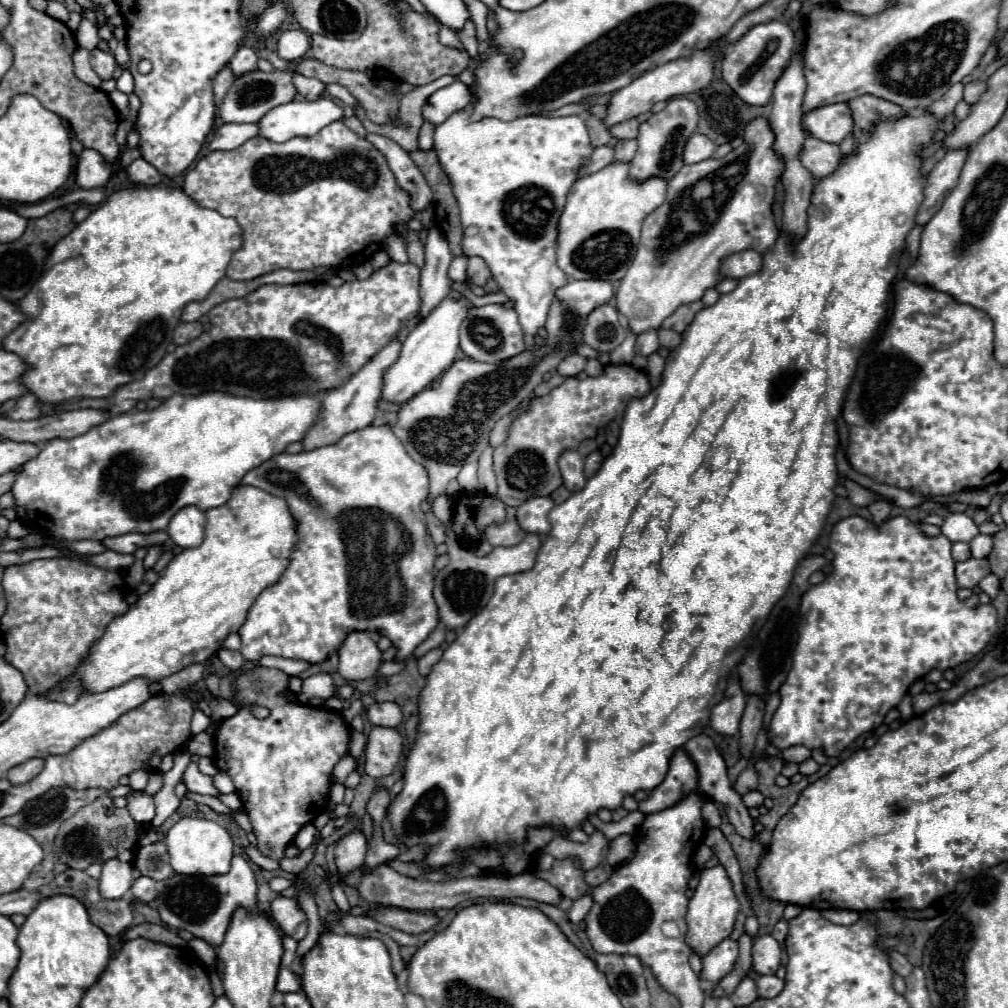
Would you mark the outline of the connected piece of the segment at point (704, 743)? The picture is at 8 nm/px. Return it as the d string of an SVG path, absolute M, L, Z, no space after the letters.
M697 734L697 736L693 736L691 740L687 740L685 750L689 752L689 756L691 756L691 758L695 760L695 764L697 764L697 770L699 770L699 790L701 790L701 794L707 796L709 800L713 800L713 802L725 806L727 818L729 818L729 822L733 824L733 828L737 830L737 834L741 834L741 836L745 836L745 838L755 838L753 818L749 816L745 804L741 802L741 796L731 788L731 782L729 782L729 776L727 776L725 760L723 760L721 754L717 752L715 742L713 742L707 734Z

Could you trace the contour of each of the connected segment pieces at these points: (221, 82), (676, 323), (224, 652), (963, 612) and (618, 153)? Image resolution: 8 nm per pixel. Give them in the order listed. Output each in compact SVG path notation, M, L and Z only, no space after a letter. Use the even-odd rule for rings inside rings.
M223 66L219 72L217 72L217 76L215 76L215 80L213 80L213 88L215 88L215 102L219 104L221 102L221 98L225 96L225 92L229 90L229 86L231 86L231 82L233 82L233 70L229 68L229 66Z
M693 302L693 304L679 306L669 318L665 318L663 328L671 328L671 330L675 330L675 332L681 334L691 324L691 318L695 318L695 314L699 310L703 310L703 302Z
M221 648L221 650L217 652L217 658L219 658L229 670L239 670L239 668L243 666L243 656L241 656L241 652L237 652L237 650Z
M851 516L851 518L845 518L841 522L837 522L831 530L831 536L829 536L829 548L831 552L835 554L833 558L833 570L831 574L817 586L811 586L803 598L801 598L801 626L799 626L799 642L797 642L797 648L795 648L795 654L793 654L793 666L779 690L781 694L781 704L779 708L775 710L773 714L773 720L771 720L771 726L769 726L769 742L781 750L789 748L789 746L795 746L795 744L805 744L809 748L823 748L827 756L837 756L843 748L847 748L855 738L861 736L863 730L869 730L873 726L879 726L885 718L885 714L895 708L901 698L907 694L909 686L923 678L927 672L931 670L941 670L945 672L947 668L955 668L959 666L961 662L967 662L971 660L975 654L979 654L989 638L995 634L997 630L997 614L995 614L995 608L991 604L981 604L979 602L979 596L973 594L973 598L967 598L967 600L957 600L957 580L955 580L955 560L951 556L951 542L941 534L941 536L935 536L935 538L929 538L925 536L917 524L913 524L909 518L905 516L897 516L893 520L887 520L885 526L881 526L879 530L871 528L873 524L869 524L865 518L859 518L859 516ZM861 708L867 708L867 716L857 716L857 712Z
M621 140L621 142L617 142L613 162L631 162L635 150L637 150L637 142L635 140Z

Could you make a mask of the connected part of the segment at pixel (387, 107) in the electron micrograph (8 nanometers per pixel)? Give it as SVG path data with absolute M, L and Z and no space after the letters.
M301 58L295 66L295 72L311 78L319 78L325 84L345 86L365 108L367 118L375 124L387 124L389 118L397 116L399 94L389 96L383 88L377 88L373 80L363 72L349 72L341 68L327 66L315 58Z

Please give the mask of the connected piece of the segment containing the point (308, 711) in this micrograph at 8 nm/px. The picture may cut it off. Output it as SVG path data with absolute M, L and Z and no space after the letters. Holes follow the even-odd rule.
M257 666L253 670L247 670L241 676L237 676L233 686L235 686L233 702L237 704L239 710L231 718L219 722L219 728L213 736L215 754L211 758L213 764L221 772L229 774L229 778L233 780L235 790L243 802L243 808L247 810L253 832L257 836L259 852L273 860L281 860L285 858L285 850L293 842L297 832L307 822L313 822L321 812L327 810L329 802L327 796L333 780L333 768L341 758L349 754L351 732L341 712L331 710L327 706L311 708L307 704L301 704L297 696L289 690L289 676L277 668ZM251 706L265 706L271 710L271 714L265 720L257 720L251 714Z

